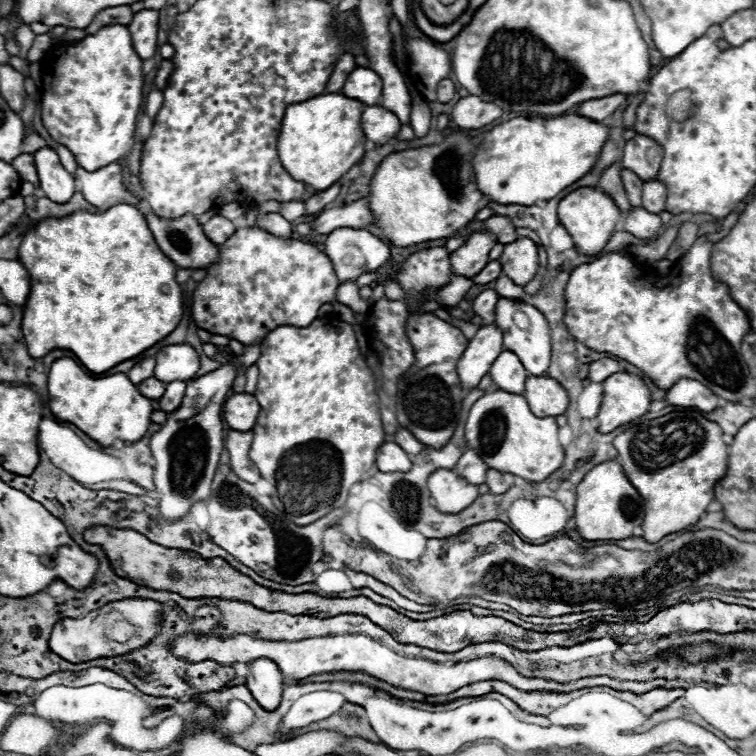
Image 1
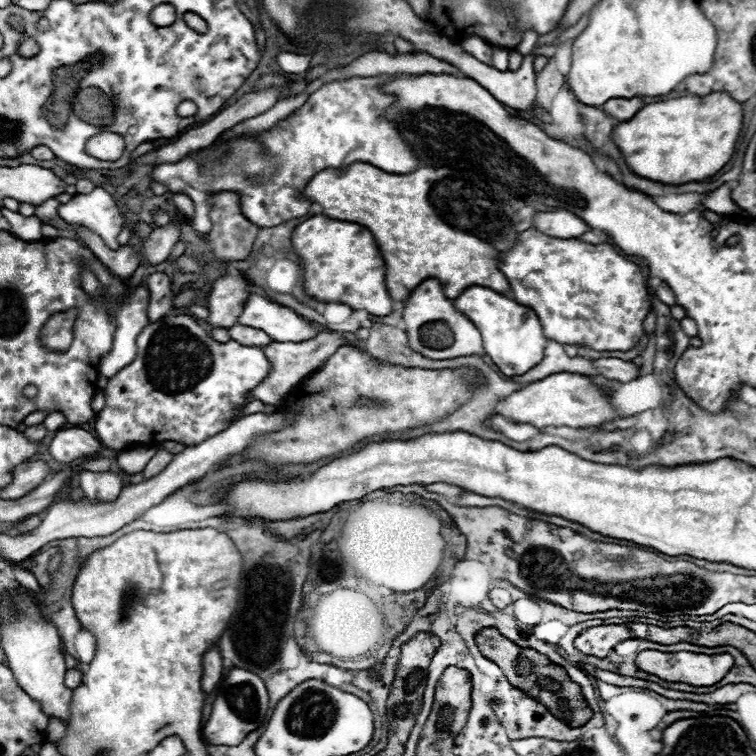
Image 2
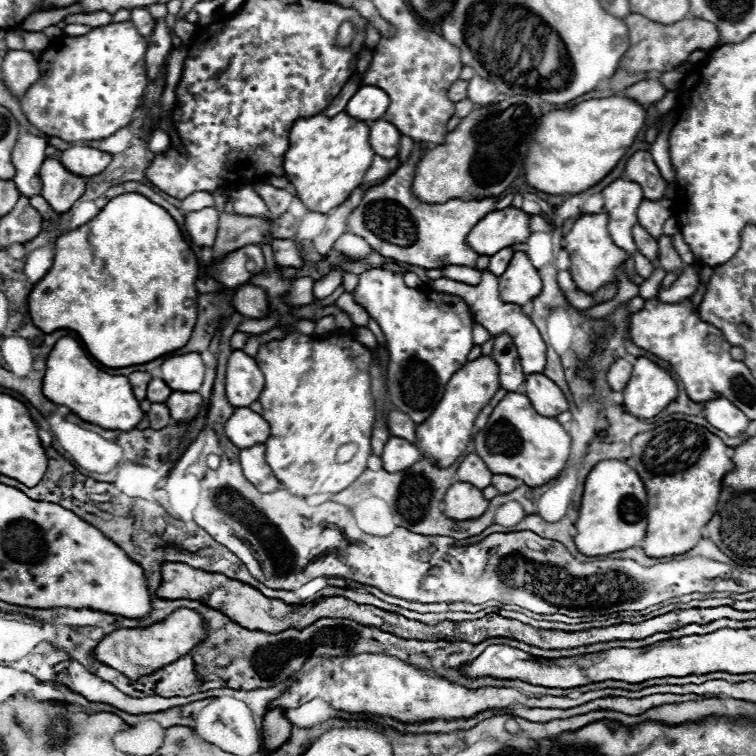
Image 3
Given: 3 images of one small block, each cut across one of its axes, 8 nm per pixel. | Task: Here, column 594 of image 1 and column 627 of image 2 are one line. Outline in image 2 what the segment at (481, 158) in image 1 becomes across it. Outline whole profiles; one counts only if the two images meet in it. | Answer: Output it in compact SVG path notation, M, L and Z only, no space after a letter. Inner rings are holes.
M714 92L704 98L672 98L646 104L630 122L622 122L614 128L612 140L638 176L666 184L694 182L714 176L732 158L742 118L742 102L736 102L726 92Z

